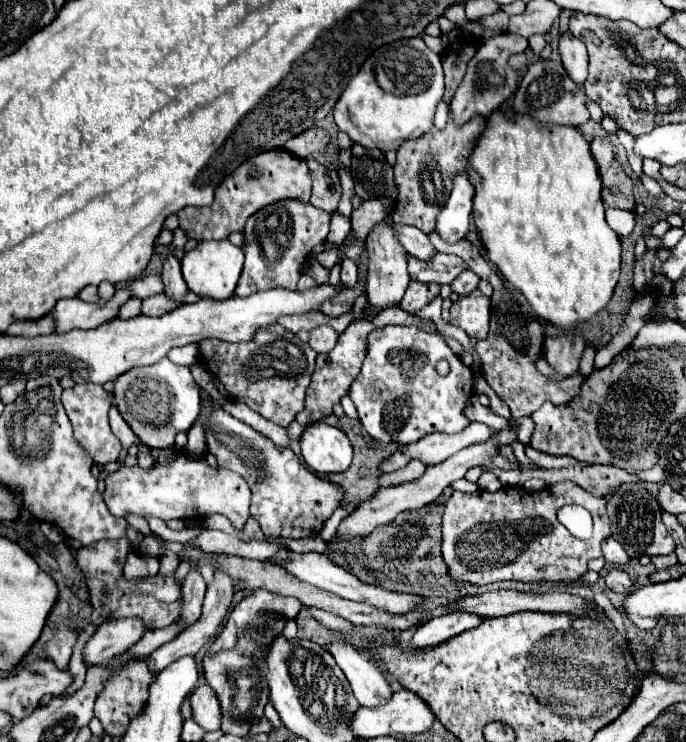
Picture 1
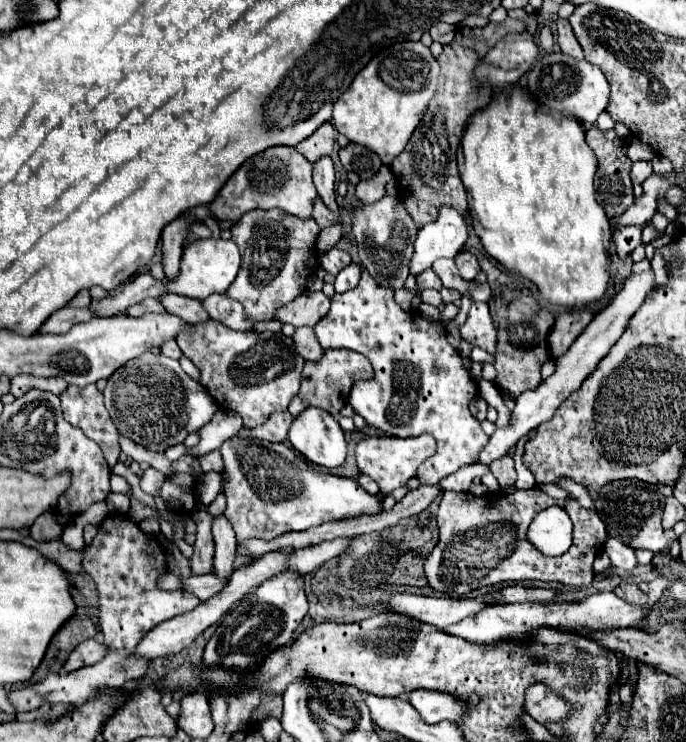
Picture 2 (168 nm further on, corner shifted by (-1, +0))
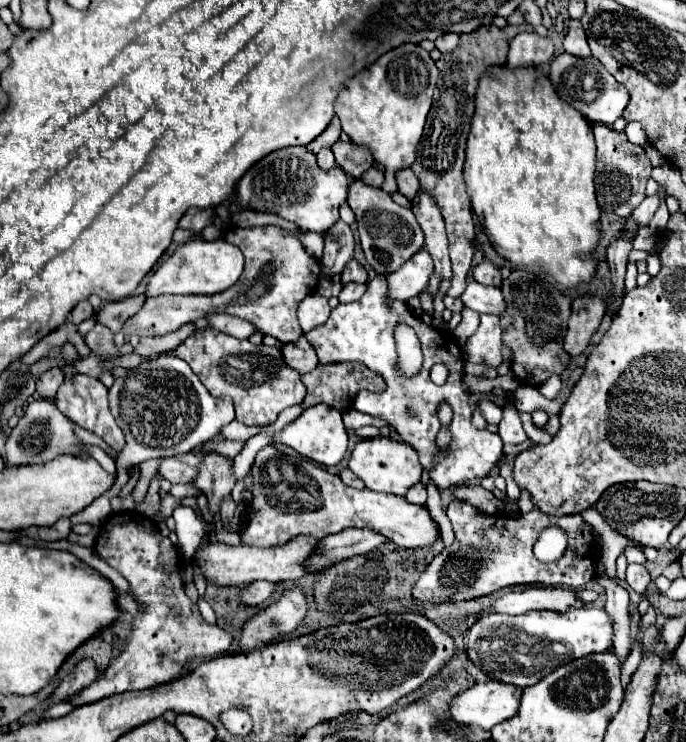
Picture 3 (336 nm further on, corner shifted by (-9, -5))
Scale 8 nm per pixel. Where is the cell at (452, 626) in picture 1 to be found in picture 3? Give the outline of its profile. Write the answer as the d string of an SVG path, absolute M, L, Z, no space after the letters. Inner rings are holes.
M584 604L582 608L570 608L568 612L552 612L552 610L534 610L534 612L526 612L522 616L506 616L506 614L490 614L490 616L482 616L466 634L466 642L470 644L468 648L468 658L480 668L484 670L492 680L504 682L504 684L514 684L514 686L530 686L536 684L540 678L544 678L546 674L554 672L556 668L576 660L576 658L584 658L590 654L600 654L600 652L608 652L612 650L612 640L614 640L614 626L612 626L612 618L604 608L598 608L594 604ZM552 642L560 642L564 644L564 654L556 652L556 644Z

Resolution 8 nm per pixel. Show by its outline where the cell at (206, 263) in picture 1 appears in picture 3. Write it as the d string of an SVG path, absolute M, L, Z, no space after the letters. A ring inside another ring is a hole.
M192 238L182 244L154 274L146 286L146 296L162 294L218 294L232 288L244 270L244 256L238 246L226 240L206 242L202 238Z

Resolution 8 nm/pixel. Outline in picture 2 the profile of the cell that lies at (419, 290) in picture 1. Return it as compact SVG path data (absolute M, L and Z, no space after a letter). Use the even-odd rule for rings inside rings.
M426 269L424 273L420 273L416 277L416 281L418 281L418 293L424 291L424 289L438 289L438 287L442 287L438 275L432 269Z

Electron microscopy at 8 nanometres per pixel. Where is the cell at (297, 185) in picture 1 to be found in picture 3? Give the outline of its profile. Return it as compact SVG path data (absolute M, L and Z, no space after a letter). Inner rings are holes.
M294 146L274 150L252 166L238 182L236 204L242 210L278 214L306 232L324 234L338 220L338 208L346 202L346 194L348 180L342 168L336 166L330 172L322 172L314 154L310 154L304 146Z

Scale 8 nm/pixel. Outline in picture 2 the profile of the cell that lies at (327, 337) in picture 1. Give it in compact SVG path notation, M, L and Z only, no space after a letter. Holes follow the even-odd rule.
M310 327L296 329L292 335L292 341L294 341L294 349L298 351L298 355L302 355L306 361L318 361L324 353Z

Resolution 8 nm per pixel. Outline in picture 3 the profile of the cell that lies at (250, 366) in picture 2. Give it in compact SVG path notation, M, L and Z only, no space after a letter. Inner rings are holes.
M212 328L196 330L190 334L174 354L190 364L194 374L202 380L214 398L228 396L236 408L236 420L246 426L272 424L288 406L300 404L306 396L306 388L300 382L300 374L284 362L280 346L254 346L250 340L240 340Z

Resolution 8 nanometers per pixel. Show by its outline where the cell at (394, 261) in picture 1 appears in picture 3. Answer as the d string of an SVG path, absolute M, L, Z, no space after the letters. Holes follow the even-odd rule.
M354 180L354 184L348 190L348 204L356 214L360 242L366 260L378 274L392 274L424 246L424 232L412 208L398 206L384 190L366 186L362 180Z

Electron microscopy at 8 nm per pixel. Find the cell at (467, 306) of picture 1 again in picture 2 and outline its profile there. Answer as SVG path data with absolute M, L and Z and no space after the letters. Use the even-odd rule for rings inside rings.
M472 303L466 323L460 327L464 341L482 347L488 353L494 353L496 347L496 327L492 323L486 303Z

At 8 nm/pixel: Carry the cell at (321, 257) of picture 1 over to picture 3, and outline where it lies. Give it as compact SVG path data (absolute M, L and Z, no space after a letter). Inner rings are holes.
M350 260L342 272L342 284L348 282L366 282L368 280L368 272L366 268L358 262L358 260Z

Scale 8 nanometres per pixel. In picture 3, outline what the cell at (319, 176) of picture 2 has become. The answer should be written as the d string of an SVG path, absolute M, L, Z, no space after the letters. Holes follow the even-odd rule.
M322 148L316 158L318 158L318 166L320 166L324 172L328 172L330 168L336 166L336 160L334 160L334 154L332 154L330 148Z

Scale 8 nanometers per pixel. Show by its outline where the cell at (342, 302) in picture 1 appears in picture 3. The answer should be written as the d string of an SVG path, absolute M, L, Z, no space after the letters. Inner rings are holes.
M320 294L306 296L298 306L298 320L300 320L300 326L304 332L310 332L316 326L324 324L328 320L328 316L330 316L328 300Z

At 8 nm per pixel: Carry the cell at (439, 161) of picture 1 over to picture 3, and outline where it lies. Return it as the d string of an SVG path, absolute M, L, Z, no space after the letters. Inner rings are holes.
M520 24L520 26L506 26L504 30L502 28L496 28L496 26L482 26L482 28L478 28L478 30L474 30L474 32L470 32L470 34L460 34L460 44L458 44L458 48L452 52L452 54L442 54L442 58L436 62L436 66L438 66L438 70L440 70L440 80L438 80L438 90L436 90L436 94L434 94L434 104L432 104L432 110L430 110L430 114L428 114L428 122L426 122L426 128L424 128L424 136L422 136L422 140L420 140L420 144L418 144L418 150L416 150L416 162L412 164L412 170L414 170L414 174L418 176L418 180L420 180L420 186L422 186L422 190L424 192L428 192L432 198L434 198L434 204L440 208L440 214L442 214L442 218L444 218L444 226L446 226L446 236L448 236L448 250L450 250L450 260L452 260L452 270L454 270L454 278L452 278L452 286L450 286L450 290L448 290L448 294L450 296L460 296L462 294L462 288L466 286L466 276L468 276L468 270L470 270L470 262L472 262L472 254L474 254L474 224L472 224L472 208L470 208L470 198L468 198L468 194L466 194L466 188L464 188L464 178L462 178L462 164L464 164L464 148L466 148L466 138L468 138L468 132L470 132L470 120L472 120L472 114L474 114L474 98L476 98L476 88L478 88L478 82L480 82L480 76L488 70L488 68L492 68L494 64L502 64L502 62L506 62L506 54L508 54L508 42L518 34L518 32L524 32L524 30L532 30L528 24Z

